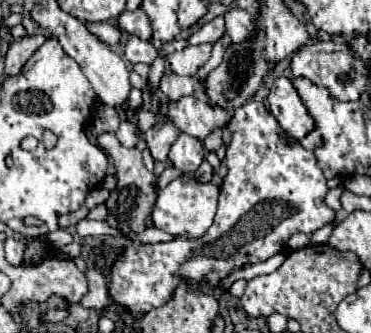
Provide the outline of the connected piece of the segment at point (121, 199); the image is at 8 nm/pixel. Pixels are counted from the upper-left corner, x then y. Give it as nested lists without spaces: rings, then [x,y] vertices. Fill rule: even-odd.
[[[112,132],[100,134],[98,136],[98,146],[102,146],[102,150],[106,150],[106,154],[114,160],[116,178],[118,178],[116,188],[110,192],[110,198],[106,200],[106,206],[108,206],[108,224],[118,226],[122,230],[142,232],[144,228],[152,226],[152,222],[150,222],[150,210],[152,210],[154,198],[156,198],[156,176],[144,168],[144,164],[142,164],[142,152],[138,148],[126,148],[126,146],[122,146],[118,142],[116,134],[112,134]]]

